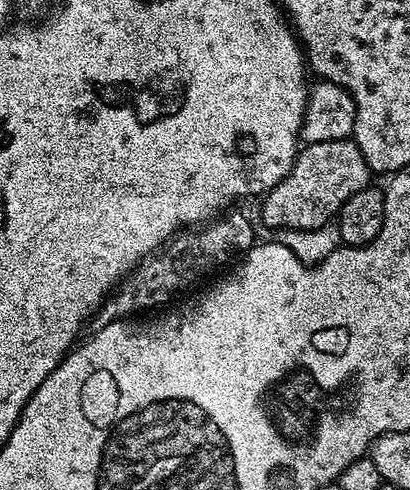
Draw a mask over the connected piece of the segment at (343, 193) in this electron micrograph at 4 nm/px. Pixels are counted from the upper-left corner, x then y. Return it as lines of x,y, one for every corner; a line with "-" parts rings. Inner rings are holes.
353,138
341,139
340,141
320,141
319,143
305,144
299,150
297,159
294,160
292,169
280,185
267,191
261,200
262,211
266,219
277,229
287,231
319,231
321,227
327,226
337,216
338,210
352,197
352,193
360,193
366,187
371,186
372,172
364,161
364,153
360,153
357,143

